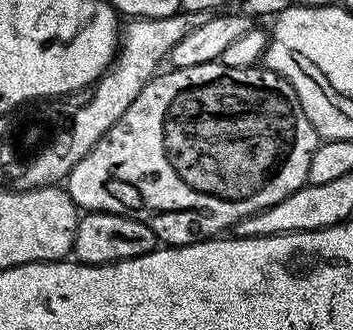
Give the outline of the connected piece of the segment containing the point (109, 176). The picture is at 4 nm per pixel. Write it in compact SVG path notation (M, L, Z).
M219 61L191 67L175 67L155 75L148 85L144 85L144 89L140 89L140 97L136 97L136 101L132 101L132 105L124 109L124 117L120 117L120 121L116 121L116 125L108 129L104 138L96 141L94 148L74 166L72 173L64 181L64 189L69 193L71 201L83 212L107 211L139 219L152 229L152 233L156 233L156 237L163 244L187 247L190 243L201 243L229 232L244 217L260 213L276 205L276 201L284 201L288 193L296 193L296 189L306 186L308 161L312 161L312 153L317 149L319 142L320 136L308 121L292 85L265 66L232 69L227 63Z

